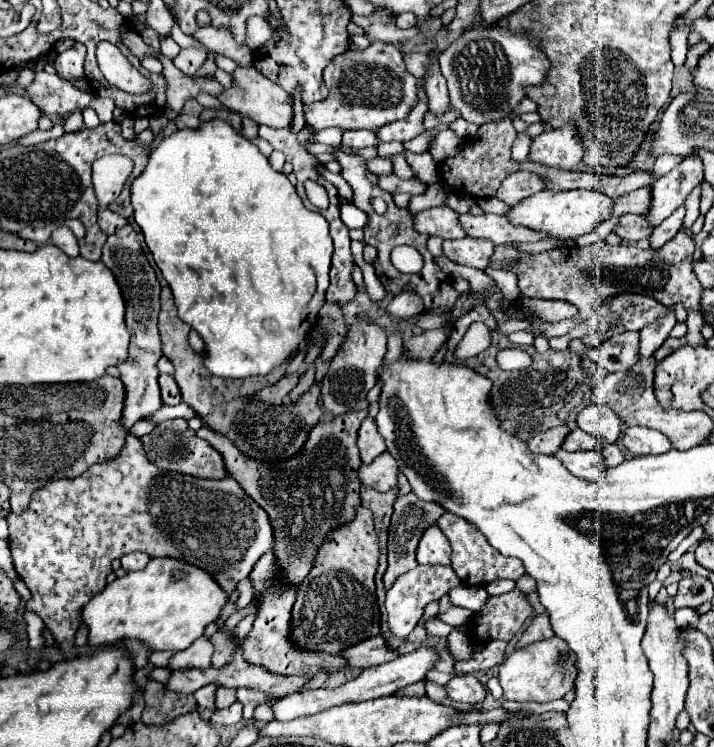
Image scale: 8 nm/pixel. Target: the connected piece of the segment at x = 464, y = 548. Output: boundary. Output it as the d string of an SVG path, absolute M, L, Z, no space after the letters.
M444 513L438 519L438 527L444 531L448 541L452 543L452 559L450 561L452 561L452 569L462 579L462 583L466 583L466 585L488 585L490 581L496 581L496 579L514 579L516 581L524 575L524 565L520 563L520 559L500 555L484 539L484 535L480 535L480 531L476 531L476 527L472 527L468 521L456 519L456 515Z

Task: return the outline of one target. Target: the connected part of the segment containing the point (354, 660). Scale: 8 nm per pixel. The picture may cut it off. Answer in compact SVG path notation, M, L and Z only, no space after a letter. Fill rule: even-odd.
M382 635L374 637L374 639L366 639L360 645L354 645L346 651L342 651L342 655L348 659L350 669L366 669L372 665L382 665L386 661L392 661L398 657L398 651L394 651L386 639Z

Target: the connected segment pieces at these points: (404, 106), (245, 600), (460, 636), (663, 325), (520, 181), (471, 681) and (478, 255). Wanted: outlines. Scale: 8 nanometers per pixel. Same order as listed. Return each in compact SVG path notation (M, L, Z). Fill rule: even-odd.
M376 41L364 51L348 49L346 53L338 55L328 67L336 67L336 75L330 75L330 95L324 101L304 105L304 121L306 121L306 127L310 127L312 131L320 131L328 127L338 127L344 131L346 129L372 129L374 131L388 123L404 119L404 115L408 115L408 111L412 111L412 107L416 105L416 93L420 89L420 79L416 79L404 69L402 53L392 43Z
M246 577L245 579L241 580L237 585L237 589L240 592L240 596L235 604L237 610L239 611L240 609L246 607L253 598L254 590L252 586L252 581L250 581L250 577Z
M454 628L449 634L448 642L454 658L472 658L474 644L459 628Z
M670 307L666 317L644 327L640 331L640 359L652 357L662 347L662 343L670 337L670 331L672 331L674 325L676 325L676 317L674 317L674 311Z
M516 171L502 181L496 197L502 199L506 205L514 207L528 195L540 193L544 189L546 189L546 179L542 175L536 175L530 171Z
M458 675L444 689L448 691L448 697L452 701L460 701L460 703L478 705L486 699L486 689L474 675Z
M456 239L456 241L444 241L444 255L460 265L484 269L490 263L490 257L494 253L494 243L488 243L488 239ZM474 261L488 261L488 263L474 263Z

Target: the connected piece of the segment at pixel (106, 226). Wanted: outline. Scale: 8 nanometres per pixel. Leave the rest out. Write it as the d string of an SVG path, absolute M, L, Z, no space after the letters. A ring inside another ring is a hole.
M100 205L100 207L98 207L98 211L100 211L100 215L98 215L100 229L102 229L106 235L112 235L118 227L126 225L126 219L124 219L124 217L118 217L118 215L116 215L116 213L112 213L112 211L108 211L108 207L106 207L106 205Z

